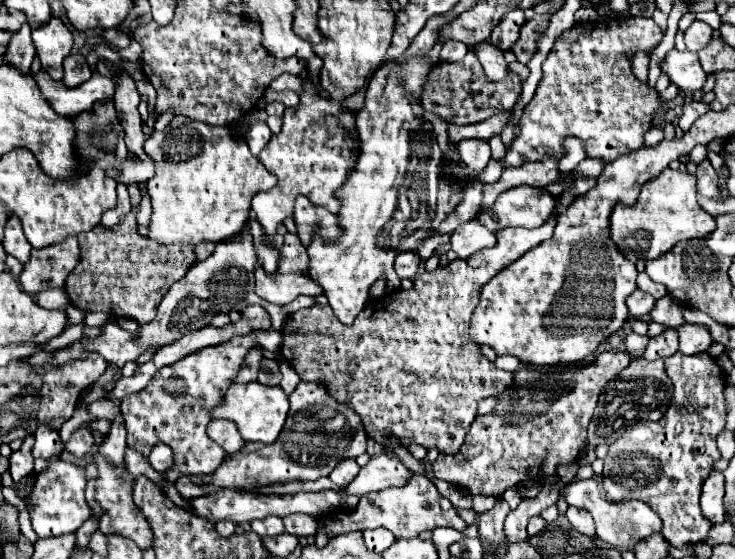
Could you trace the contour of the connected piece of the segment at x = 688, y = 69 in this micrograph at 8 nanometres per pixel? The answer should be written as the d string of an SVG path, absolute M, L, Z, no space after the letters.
M670 50L668 56L662 62L662 72L670 76L670 80L680 88L688 92L696 92L706 84L706 72L700 68L698 54L692 52L680 52L680 50Z

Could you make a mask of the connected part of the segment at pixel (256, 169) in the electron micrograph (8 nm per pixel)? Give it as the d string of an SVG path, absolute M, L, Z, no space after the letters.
M176 116L164 132L152 132L152 136L144 142L144 150L156 162L156 176L146 182L152 198L148 238L160 244L198 244L230 240L248 222L252 196L256 192L270 190L276 184L276 176L270 174L256 156L252 156L246 140L234 138L228 128L188 120L186 116Z

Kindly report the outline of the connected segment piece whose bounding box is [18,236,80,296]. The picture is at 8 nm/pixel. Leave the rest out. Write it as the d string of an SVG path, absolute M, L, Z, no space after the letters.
M70 236L52 248L32 250L30 260L24 264L24 270L18 276L20 286L32 296L48 288L62 288L64 280L76 268L78 260L80 248L76 236Z

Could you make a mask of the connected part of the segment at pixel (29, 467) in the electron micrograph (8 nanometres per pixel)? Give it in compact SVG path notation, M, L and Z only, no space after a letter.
M26 436L22 448L10 456L10 474L12 474L14 482L20 482L22 478L26 478L34 472L32 444L34 444L34 436Z

